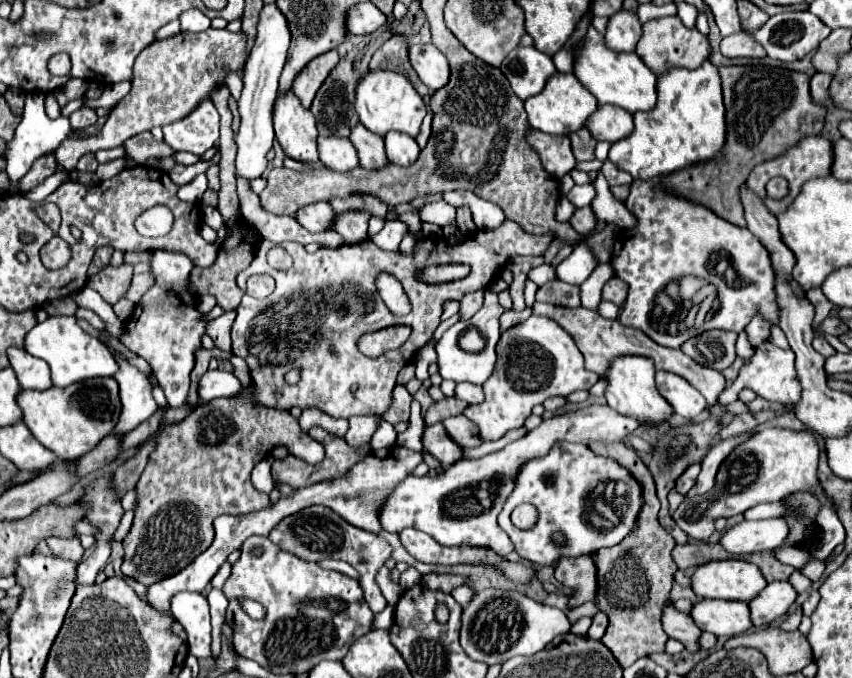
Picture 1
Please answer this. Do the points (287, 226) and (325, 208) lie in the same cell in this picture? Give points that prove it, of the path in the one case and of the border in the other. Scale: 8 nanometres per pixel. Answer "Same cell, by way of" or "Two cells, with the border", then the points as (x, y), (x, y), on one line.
Two cells, with the border (296, 218), (297, 221), (301, 223), (301, 225), (303, 225), (303, 227), (307, 229), (307, 231), (310, 231), (311, 233), (322, 233), (333, 229)

